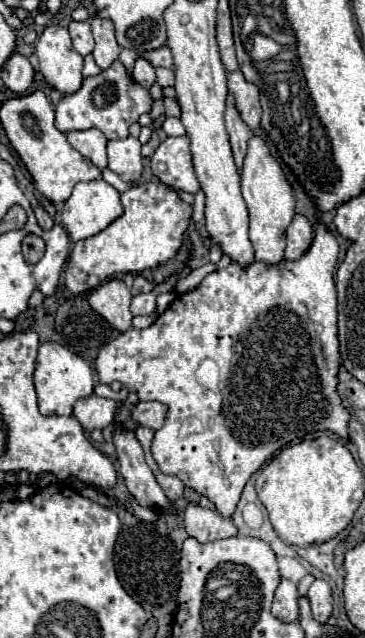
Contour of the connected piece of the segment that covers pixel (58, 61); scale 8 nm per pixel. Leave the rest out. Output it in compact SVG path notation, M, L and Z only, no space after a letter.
M47 27L35 43L41 73L49 85L59 93L73 93L81 87L83 57L73 49L69 31L65 27Z

